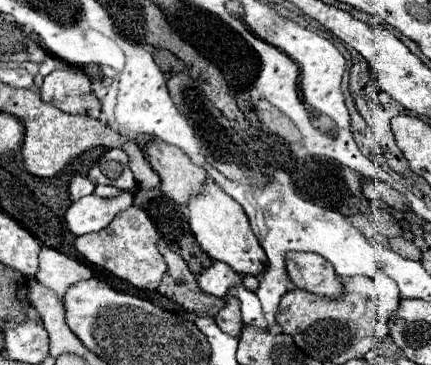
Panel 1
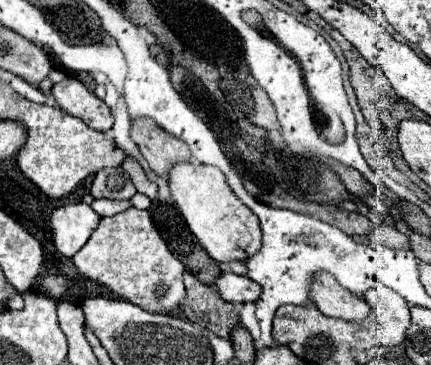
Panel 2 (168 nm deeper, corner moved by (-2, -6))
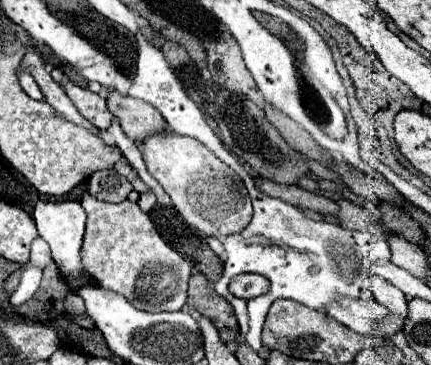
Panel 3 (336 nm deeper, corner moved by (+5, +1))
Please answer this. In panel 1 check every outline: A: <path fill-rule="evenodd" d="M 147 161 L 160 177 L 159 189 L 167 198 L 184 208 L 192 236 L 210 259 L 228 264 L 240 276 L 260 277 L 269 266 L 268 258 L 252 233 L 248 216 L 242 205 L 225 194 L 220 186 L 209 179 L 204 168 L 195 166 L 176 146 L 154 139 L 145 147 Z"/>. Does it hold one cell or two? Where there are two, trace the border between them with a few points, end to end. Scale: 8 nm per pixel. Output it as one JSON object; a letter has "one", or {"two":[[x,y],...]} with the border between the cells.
{"A":{"two":[[208,178],[199,192],[183,207]]}}

